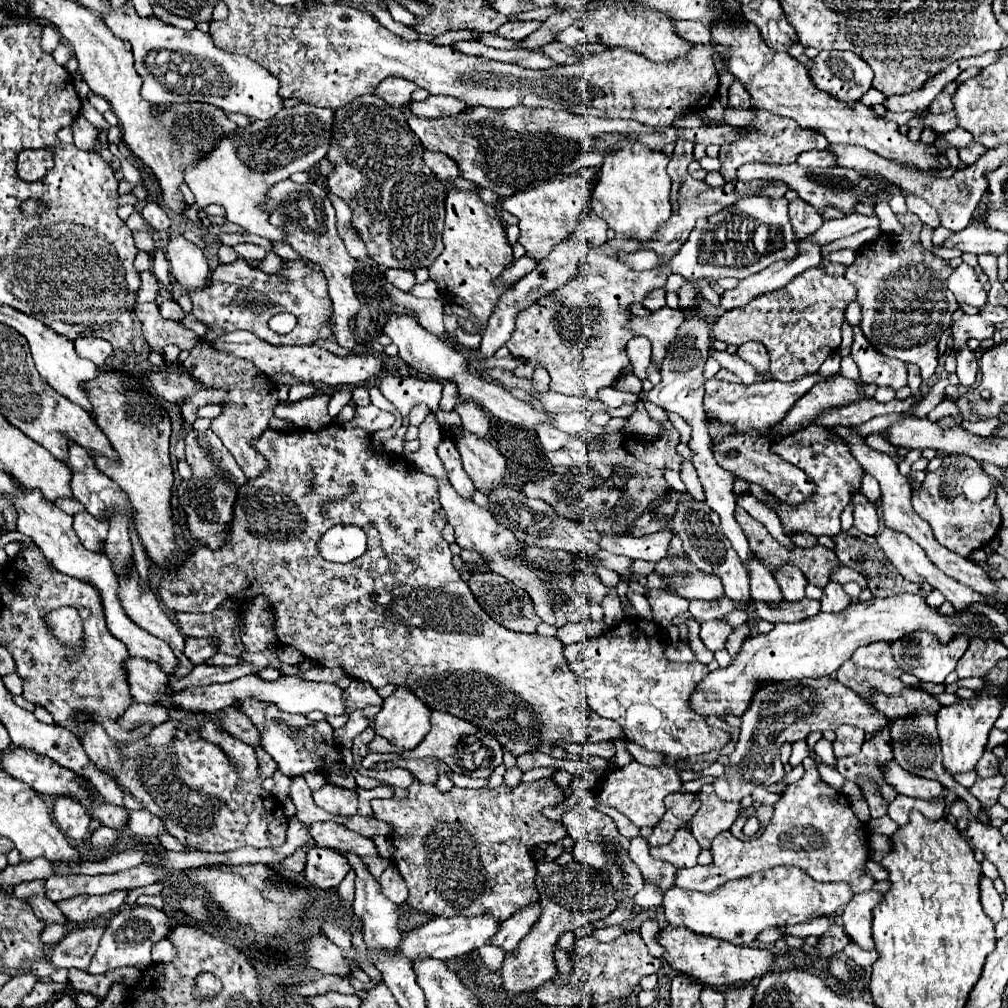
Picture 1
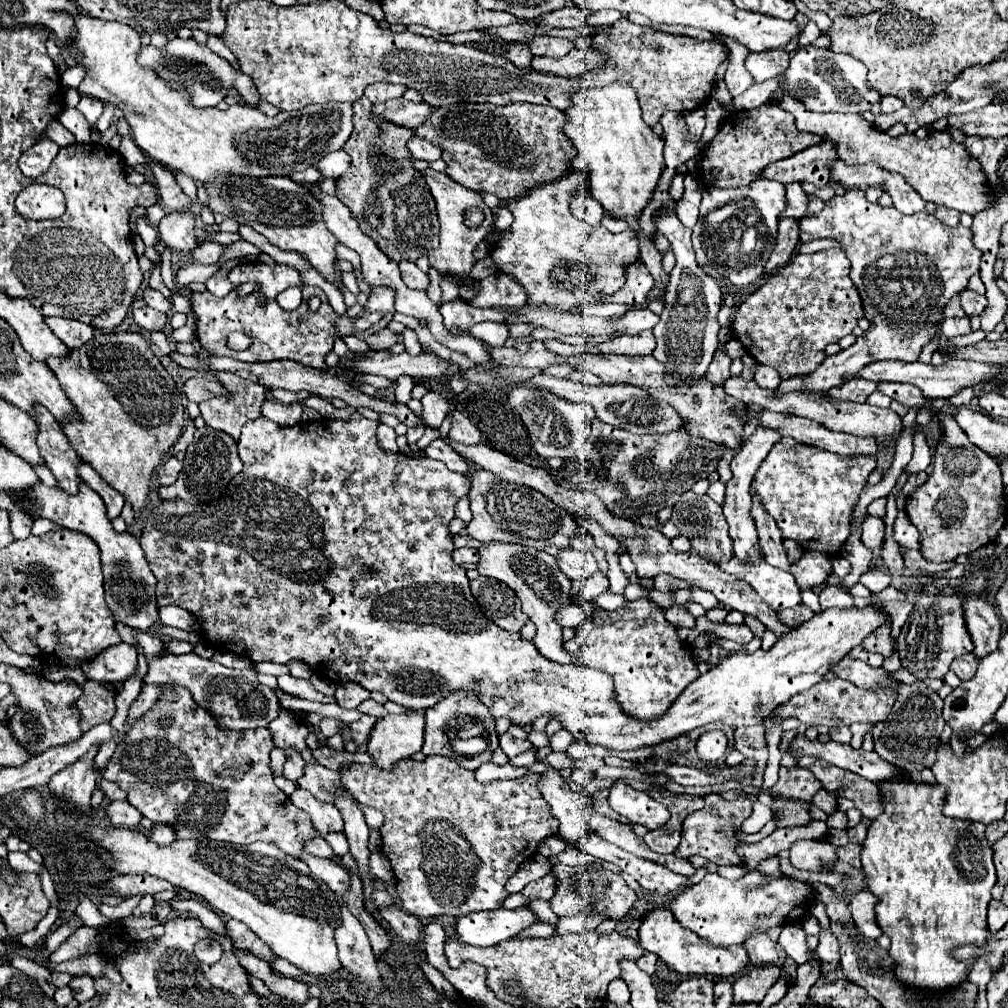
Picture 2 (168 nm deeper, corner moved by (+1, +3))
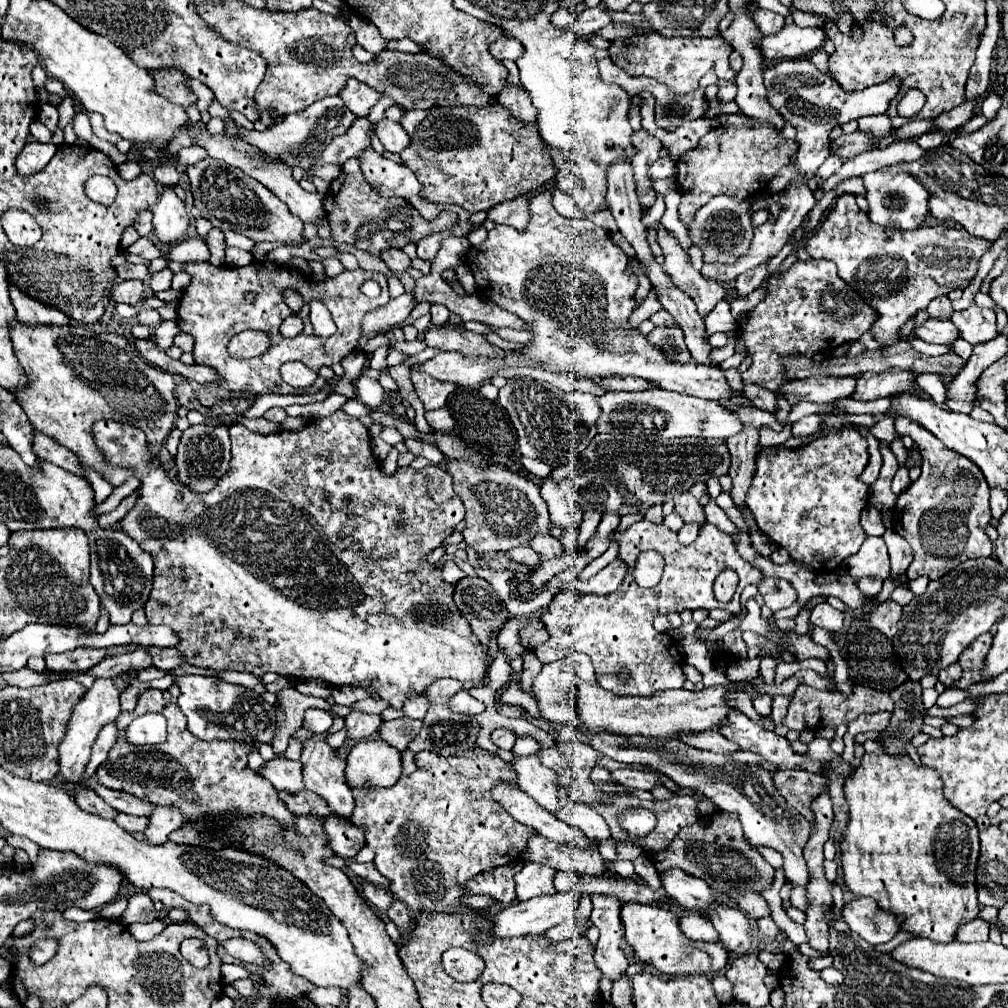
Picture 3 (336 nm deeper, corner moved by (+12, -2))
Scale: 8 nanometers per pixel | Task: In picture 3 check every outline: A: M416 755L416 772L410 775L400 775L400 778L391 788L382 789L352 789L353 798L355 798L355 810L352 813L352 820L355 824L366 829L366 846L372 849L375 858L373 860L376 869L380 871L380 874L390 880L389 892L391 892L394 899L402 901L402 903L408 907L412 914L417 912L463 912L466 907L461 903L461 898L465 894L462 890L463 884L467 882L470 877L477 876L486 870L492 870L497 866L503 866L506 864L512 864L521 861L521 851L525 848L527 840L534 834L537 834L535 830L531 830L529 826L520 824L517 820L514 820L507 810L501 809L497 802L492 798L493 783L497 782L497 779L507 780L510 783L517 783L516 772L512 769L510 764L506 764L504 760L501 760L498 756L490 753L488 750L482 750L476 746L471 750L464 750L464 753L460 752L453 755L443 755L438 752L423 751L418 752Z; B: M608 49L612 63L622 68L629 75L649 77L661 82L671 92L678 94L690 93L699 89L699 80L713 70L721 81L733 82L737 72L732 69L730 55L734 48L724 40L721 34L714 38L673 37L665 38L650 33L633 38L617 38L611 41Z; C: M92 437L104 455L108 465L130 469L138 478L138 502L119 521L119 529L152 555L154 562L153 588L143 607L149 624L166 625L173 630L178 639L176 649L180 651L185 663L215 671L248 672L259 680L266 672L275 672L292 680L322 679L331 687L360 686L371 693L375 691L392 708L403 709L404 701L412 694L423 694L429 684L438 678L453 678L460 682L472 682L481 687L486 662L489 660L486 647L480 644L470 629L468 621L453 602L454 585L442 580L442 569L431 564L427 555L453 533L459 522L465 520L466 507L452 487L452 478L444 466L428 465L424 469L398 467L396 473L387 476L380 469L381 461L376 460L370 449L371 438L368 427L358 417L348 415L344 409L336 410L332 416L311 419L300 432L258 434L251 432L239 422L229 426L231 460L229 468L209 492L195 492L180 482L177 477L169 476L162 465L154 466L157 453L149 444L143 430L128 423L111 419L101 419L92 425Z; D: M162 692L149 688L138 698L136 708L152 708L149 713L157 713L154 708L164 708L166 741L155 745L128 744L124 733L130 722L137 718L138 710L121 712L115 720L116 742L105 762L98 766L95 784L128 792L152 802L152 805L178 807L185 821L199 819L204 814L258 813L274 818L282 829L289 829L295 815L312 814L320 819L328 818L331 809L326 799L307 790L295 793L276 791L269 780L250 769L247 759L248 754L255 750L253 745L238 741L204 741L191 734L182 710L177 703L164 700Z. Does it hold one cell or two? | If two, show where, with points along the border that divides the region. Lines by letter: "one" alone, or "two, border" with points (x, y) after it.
A: one
B: one
C: one
D: two, border (277, 791), (277, 795), (294, 815)

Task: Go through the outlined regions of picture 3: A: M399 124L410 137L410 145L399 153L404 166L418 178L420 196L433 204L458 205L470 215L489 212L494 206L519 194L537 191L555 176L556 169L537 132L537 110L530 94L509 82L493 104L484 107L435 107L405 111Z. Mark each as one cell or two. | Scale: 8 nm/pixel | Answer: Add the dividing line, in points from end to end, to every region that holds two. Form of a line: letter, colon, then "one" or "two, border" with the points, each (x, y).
A: two, border (495, 101), (503, 105), (516, 120), (524, 125), (536, 125)

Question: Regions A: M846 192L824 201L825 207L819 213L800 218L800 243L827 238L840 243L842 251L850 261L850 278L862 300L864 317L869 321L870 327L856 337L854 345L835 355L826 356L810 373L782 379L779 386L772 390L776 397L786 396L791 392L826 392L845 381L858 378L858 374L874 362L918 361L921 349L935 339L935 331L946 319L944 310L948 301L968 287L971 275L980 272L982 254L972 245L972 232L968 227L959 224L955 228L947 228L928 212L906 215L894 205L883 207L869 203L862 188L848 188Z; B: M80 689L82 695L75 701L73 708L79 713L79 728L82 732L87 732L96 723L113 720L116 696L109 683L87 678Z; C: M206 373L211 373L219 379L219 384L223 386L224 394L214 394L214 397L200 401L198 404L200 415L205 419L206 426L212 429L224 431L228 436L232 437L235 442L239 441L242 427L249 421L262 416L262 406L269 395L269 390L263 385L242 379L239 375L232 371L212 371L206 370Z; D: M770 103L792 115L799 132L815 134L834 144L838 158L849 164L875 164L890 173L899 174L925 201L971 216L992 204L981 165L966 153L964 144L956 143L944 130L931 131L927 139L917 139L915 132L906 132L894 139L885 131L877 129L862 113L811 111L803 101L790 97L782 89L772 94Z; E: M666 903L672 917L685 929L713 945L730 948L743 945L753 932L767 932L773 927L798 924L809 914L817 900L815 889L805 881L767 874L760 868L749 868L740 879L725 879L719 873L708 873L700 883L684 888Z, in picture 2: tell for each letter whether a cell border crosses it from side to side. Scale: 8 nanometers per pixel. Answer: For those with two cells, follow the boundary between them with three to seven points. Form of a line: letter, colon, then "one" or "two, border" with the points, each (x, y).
A: one
B: one
C: one
D: one
E: one

